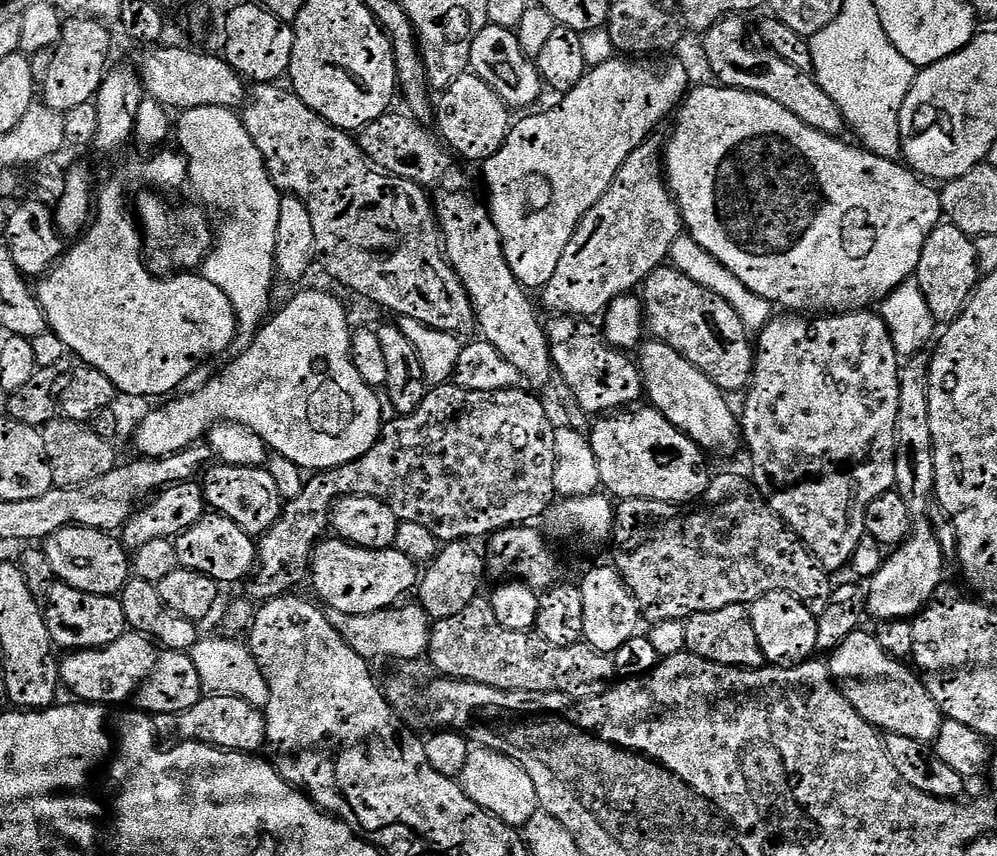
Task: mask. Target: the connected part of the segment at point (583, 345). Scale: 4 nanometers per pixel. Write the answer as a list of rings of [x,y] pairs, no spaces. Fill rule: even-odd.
[[[560,314],[547,321],[546,331],[553,369],[558,376],[560,372],[577,406],[596,418],[639,405],[645,390],[639,363],[633,357],[631,360],[627,351],[612,347],[603,331],[592,324],[595,323],[588,318]]]

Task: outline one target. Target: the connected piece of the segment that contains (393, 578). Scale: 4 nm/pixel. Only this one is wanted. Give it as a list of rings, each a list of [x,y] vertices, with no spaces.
[[[339,538],[325,539],[316,545],[312,555],[310,583],[316,587],[317,594],[321,596],[319,599],[328,608],[342,614],[374,614],[384,608],[399,605],[405,599],[403,596],[411,588],[413,591],[417,587],[418,570],[416,572],[415,562],[398,549],[393,546],[370,550]]]

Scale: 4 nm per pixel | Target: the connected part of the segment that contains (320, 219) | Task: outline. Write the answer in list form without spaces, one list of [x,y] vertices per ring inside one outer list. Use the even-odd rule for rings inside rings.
[[[276,82],[256,84],[253,87],[253,92],[251,89],[250,99],[243,105],[242,119],[246,130],[250,134],[250,138],[254,142],[254,146],[258,146],[258,150],[262,154],[264,169],[268,171],[268,176],[274,182],[274,186],[279,188],[281,193],[297,196],[310,210],[312,215],[312,233],[316,243],[319,267],[321,264],[342,287],[349,288],[350,291],[357,292],[358,295],[365,296],[366,299],[373,300],[374,303],[381,304],[384,308],[389,308],[390,311],[396,312],[395,315],[397,317],[414,318],[434,330],[442,330],[443,332],[465,334],[464,332],[473,331],[476,328],[476,315],[472,309],[470,298],[458,278],[458,274],[454,271],[452,265],[448,263],[448,257],[444,254],[440,225],[436,222],[436,210],[430,196],[428,200],[427,194],[424,193],[427,191],[414,182],[403,180],[397,176],[390,176],[387,172],[377,170],[373,165],[369,164],[368,157],[361,152],[359,143],[353,137],[351,140],[348,137],[351,135],[345,129],[335,128],[330,122],[322,119],[314,110],[310,110],[310,106],[306,106],[306,102],[302,102],[302,98],[298,98],[291,87],[284,86],[284,88],[279,88],[280,86]]]

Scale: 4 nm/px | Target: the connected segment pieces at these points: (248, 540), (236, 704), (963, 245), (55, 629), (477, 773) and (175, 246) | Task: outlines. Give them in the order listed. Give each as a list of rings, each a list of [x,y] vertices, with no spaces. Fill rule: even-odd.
[[[219,514],[201,516],[198,522],[194,522],[194,526],[190,526],[182,535],[175,537],[174,543],[180,567],[189,568],[191,572],[197,572],[198,574],[206,574],[220,586],[236,584],[239,580],[242,580],[242,582],[247,581],[253,575],[258,564],[257,541],[249,536],[246,530],[238,527],[233,520]]]
[[[205,695],[185,712],[162,712],[155,717],[157,737],[169,736],[172,742],[211,744],[230,752],[256,754],[267,745],[267,719],[265,713],[242,697],[229,695]]]
[[[942,222],[932,231],[930,238],[926,238],[926,246],[922,246],[922,258],[916,267],[914,279],[929,303],[934,320],[951,322],[964,313],[964,307],[972,299],[981,276],[973,237],[967,236],[951,222]]]
[[[53,583],[43,613],[52,643],[60,650],[105,648],[129,631],[119,596],[86,594],[82,590],[74,590],[74,586],[69,584]]]
[[[473,747],[466,758],[466,766],[460,771],[458,783],[462,791],[482,810],[486,810],[491,816],[497,816],[503,824],[509,824],[517,830],[523,829],[524,824],[530,822],[530,818],[534,818],[534,814],[540,808],[538,794],[534,790],[530,774],[526,774],[521,764],[514,762],[506,754],[495,752],[493,748]]]
[[[144,190],[140,197],[134,200],[134,212],[142,229],[142,255],[144,263],[153,276],[161,278],[174,276],[182,272],[192,272],[204,263],[213,243],[214,232],[208,229],[208,220],[196,208],[168,208],[163,195],[152,190]]]

